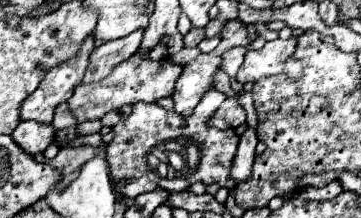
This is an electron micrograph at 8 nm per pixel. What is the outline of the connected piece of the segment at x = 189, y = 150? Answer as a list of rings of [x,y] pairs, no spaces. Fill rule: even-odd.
[[[210,88],[202,94],[194,114],[184,118],[174,110],[164,110],[158,104],[138,104],[132,108],[128,120],[118,122],[112,142],[106,146],[106,162],[110,168],[112,186],[118,194],[136,198],[138,194],[166,188],[170,192],[182,192],[194,182],[218,184],[222,188],[234,188],[230,168],[240,142],[234,130],[216,130],[206,122],[214,110],[226,100],[226,94]]]

